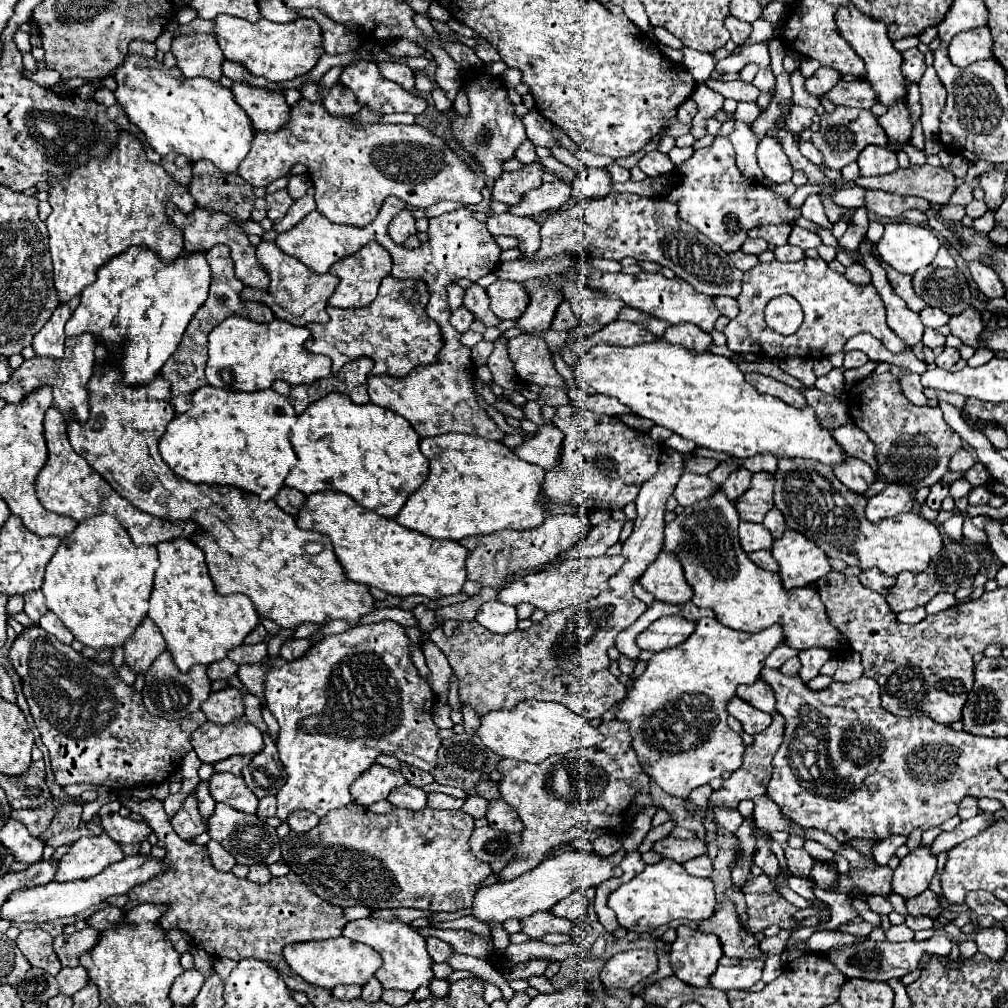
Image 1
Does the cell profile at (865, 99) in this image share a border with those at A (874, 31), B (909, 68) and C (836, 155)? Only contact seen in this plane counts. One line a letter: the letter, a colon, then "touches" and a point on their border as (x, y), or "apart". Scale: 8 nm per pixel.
A: touches (873, 89)
B: apart
C: touches (853, 107)

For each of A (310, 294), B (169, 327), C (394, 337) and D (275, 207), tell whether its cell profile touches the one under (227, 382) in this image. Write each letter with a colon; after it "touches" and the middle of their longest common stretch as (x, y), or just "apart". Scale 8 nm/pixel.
A: touches (289, 322)
B: apart
C: touches (316, 353)
D: apart

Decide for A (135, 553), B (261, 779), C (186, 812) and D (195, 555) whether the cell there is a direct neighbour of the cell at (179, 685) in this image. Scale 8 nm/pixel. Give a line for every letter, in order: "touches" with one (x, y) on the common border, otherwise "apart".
A: apart
B: apart
C: apart
D: touches (178, 667)

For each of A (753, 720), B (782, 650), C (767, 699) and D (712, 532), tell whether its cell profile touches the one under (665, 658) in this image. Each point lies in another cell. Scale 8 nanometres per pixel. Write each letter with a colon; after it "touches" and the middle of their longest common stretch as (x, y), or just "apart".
A: touches (727, 705)
B: touches (770, 652)
C: touches (745, 684)
D: touches (750, 632)

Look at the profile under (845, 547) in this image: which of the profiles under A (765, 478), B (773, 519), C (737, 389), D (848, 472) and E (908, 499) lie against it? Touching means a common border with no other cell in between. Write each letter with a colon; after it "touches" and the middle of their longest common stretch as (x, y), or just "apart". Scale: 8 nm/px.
A: touches (773, 489)
B: touches (782, 515)
C: touches (806, 458)
D: touches (844, 484)
E: touches (883, 517)

